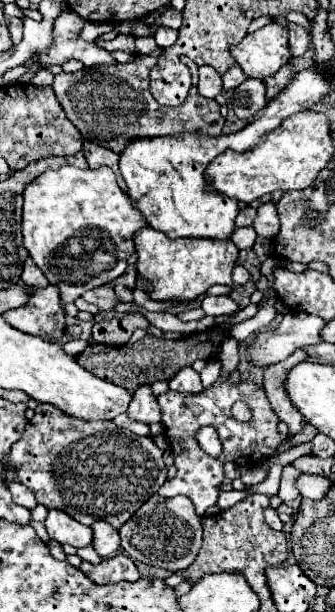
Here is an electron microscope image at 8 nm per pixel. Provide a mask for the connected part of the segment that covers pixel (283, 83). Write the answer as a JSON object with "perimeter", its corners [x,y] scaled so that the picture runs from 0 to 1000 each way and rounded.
{"perimeter":[[[854,105],[854,111],[836,111],[818,124],[794,127],[788,131],[788,137],[794,137],[794,163],[812,163],[830,150],[842,150],[860,141],[860,134],[872,131],[872,124],[878,124],[872,108]]]}

